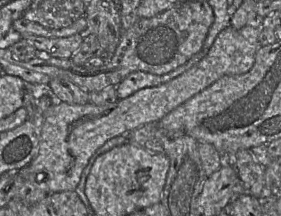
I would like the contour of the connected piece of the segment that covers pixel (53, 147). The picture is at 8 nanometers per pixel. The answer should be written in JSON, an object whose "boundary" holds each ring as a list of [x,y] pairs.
{"boundary":[[[260,21],[241,29],[231,26],[219,32],[208,53],[191,68],[158,86],[143,88],[107,106],[68,104],[54,99],[47,109],[36,156],[27,165],[39,182],[46,182],[48,194],[75,191],[81,174],[93,154],[111,138],[147,123],[158,121],[179,105],[225,76],[246,73],[254,64],[259,44]]]}

